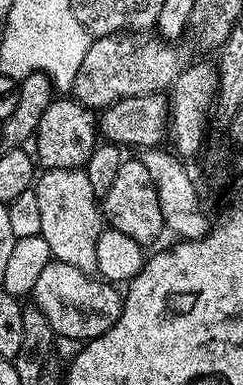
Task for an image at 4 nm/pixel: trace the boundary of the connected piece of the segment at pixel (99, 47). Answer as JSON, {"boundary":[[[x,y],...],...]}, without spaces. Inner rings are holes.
{"boundary":[[[130,35],[94,37],[85,50],[85,59],[73,78],[70,95],[92,110],[108,108],[113,102],[130,96],[144,96],[154,92],[166,93],[181,71],[179,52],[174,43],[162,38],[138,44]]]}

